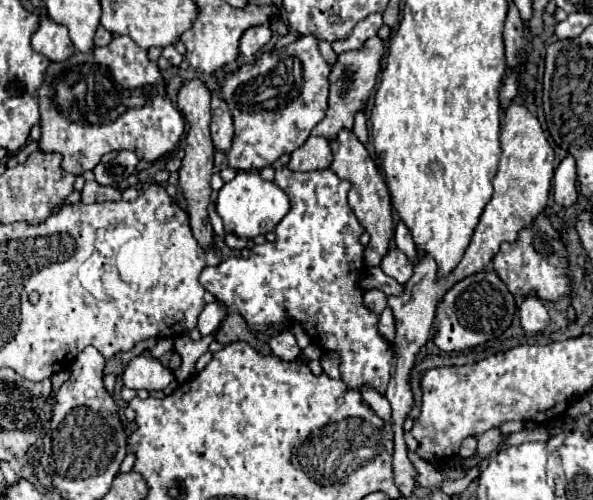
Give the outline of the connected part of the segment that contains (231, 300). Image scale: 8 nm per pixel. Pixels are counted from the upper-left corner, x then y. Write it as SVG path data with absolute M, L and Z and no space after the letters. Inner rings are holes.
M278 167L274 183L286 191L290 197L290 211L276 227L276 241L254 245L250 255L244 257L228 257L216 267L204 267L200 273L200 283L208 289L228 311L238 311L248 321L254 333L262 333L266 337L276 335L278 331L270 331L272 323L282 321L298 321L308 331L310 339L318 343L324 351L338 351L340 353L340 371L348 387L360 389L364 383L374 387L378 393L384 395L390 379L390 367L394 353L390 343L378 333L378 317L368 311L362 303L364 291L356 289L356 279L366 271L362 251L364 245L358 241L364 233L364 227L352 215L348 207L346 195L350 191L350 183L338 179L332 171L290 171L288 167Z

